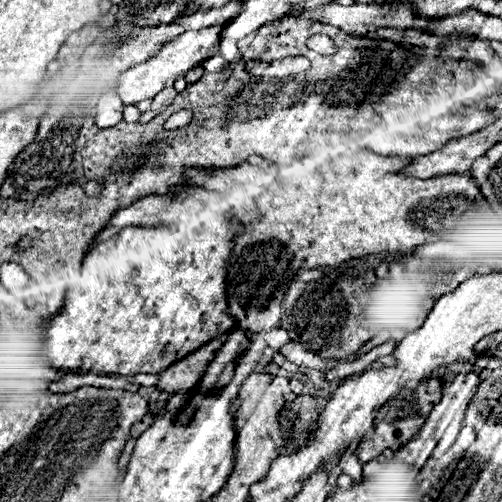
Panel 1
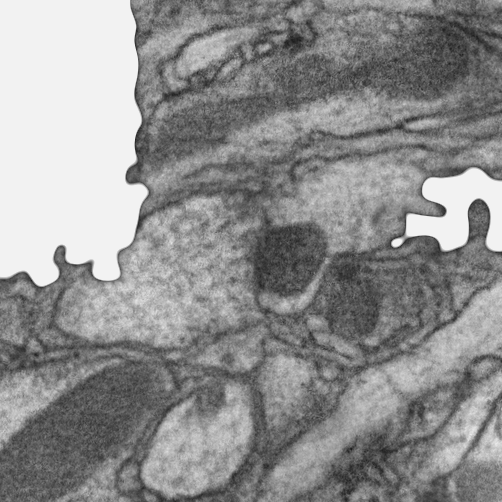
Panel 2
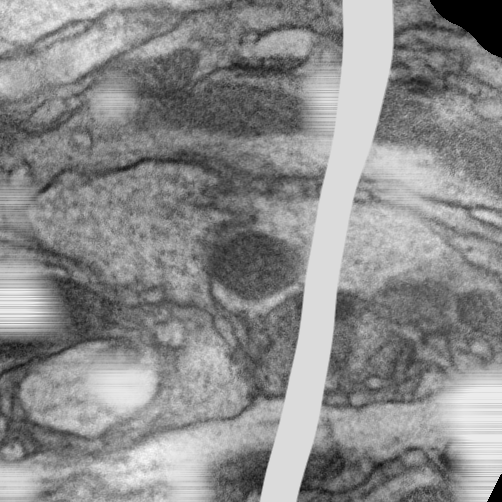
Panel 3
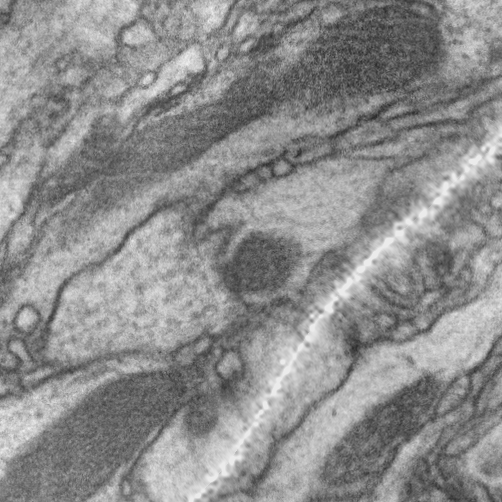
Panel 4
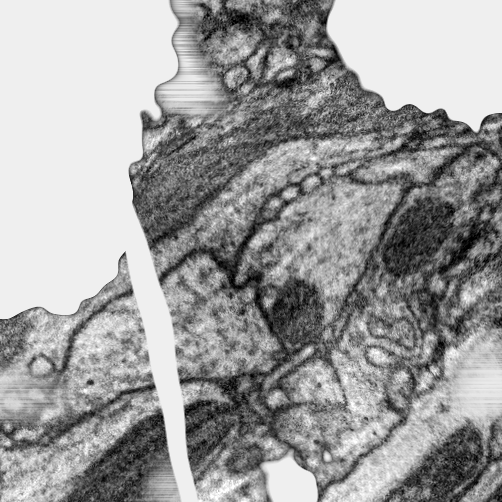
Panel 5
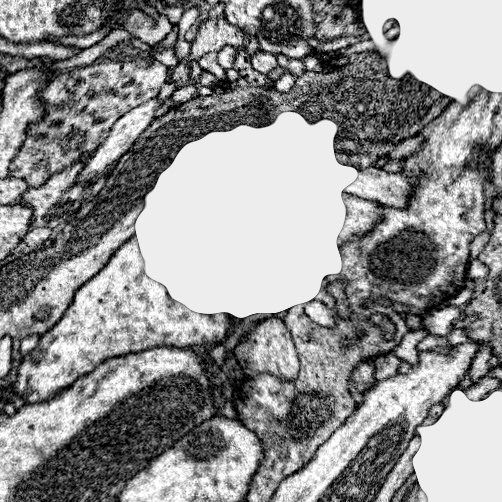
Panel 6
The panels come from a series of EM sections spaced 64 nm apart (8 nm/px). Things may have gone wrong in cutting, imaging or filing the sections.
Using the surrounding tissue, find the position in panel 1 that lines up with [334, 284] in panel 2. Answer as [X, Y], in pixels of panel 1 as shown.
[299, 298]

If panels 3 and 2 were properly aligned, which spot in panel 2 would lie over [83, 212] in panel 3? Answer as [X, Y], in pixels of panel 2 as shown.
[108, 295]

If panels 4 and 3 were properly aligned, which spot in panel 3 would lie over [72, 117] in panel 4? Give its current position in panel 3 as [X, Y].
[161, 34]

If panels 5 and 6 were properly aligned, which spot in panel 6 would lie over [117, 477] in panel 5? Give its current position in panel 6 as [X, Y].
[78, 458]

